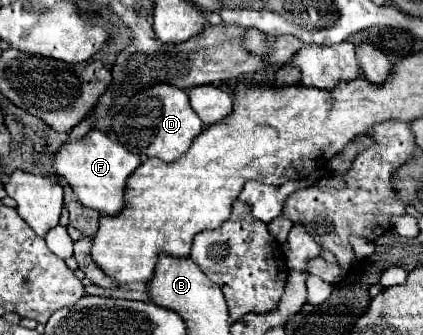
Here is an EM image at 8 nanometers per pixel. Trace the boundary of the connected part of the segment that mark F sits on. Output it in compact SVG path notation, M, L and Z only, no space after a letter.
M91 129L83 139L63 143L53 155L53 169L71 185L77 201L103 215L117 215L125 207L125 181L139 167L139 157L113 141L107 133Z

